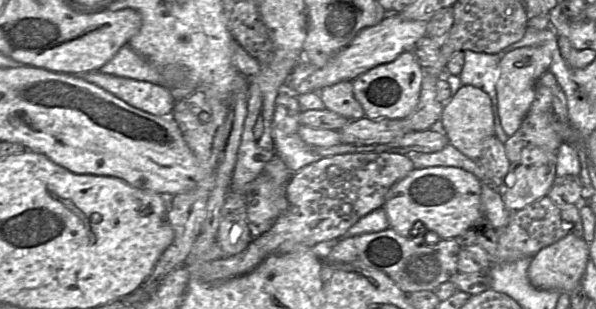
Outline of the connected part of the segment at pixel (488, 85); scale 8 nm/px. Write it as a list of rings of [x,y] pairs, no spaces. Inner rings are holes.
[[[467,50],[464,51],[464,66],[459,76],[444,72],[442,77],[448,81],[452,96],[462,85],[478,87],[489,95],[494,116],[494,135],[504,144],[509,136],[505,134],[500,123],[496,92],[500,60],[500,54]]]

